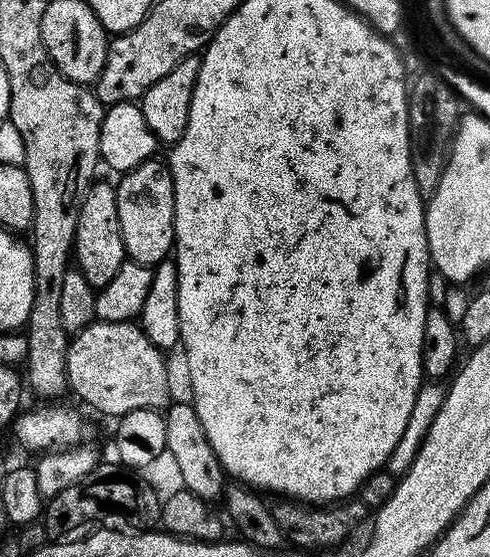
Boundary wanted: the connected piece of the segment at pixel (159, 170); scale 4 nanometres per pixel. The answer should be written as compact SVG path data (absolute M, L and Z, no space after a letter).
M153 158L142 162L137 168L131 168L129 172L119 177L120 184L115 185L116 205L118 206L118 226L122 234L125 257L139 264L159 266L161 262L169 259L176 243L176 231L174 230L174 182L172 181L172 169L163 159Z

